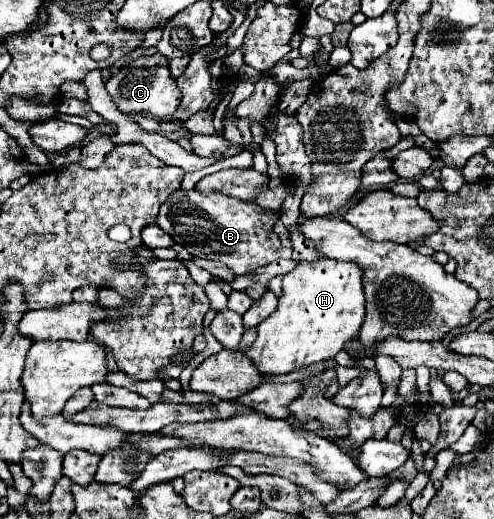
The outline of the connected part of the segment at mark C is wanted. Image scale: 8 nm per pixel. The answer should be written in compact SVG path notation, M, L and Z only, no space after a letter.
M152 54L152 56L146 56L146 60L150 68L128 66L112 74L110 80L106 82L106 90L122 114L128 114L128 116L144 114L152 118L170 118L180 104L180 90L176 86L176 80L168 72L168 58L162 54Z

